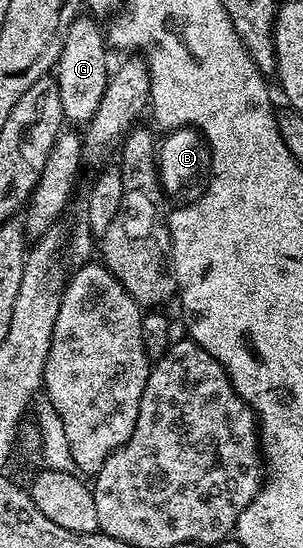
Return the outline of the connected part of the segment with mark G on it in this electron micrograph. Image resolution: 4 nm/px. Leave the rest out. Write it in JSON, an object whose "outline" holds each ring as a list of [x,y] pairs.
{"outline":[[[78,16],[67,31],[63,51],[57,60],[55,76],[59,83],[59,100],[63,102],[63,115],[66,122],[73,127],[88,126],[90,119],[99,111],[99,103],[103,100],[103,91],[107,91],[111,72],[109,57],[105,54],[107,37],[102,26],[100,29],[96,24],[100,25],[92,16]]]}

